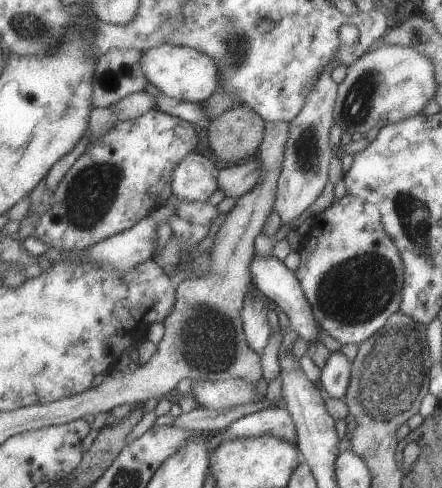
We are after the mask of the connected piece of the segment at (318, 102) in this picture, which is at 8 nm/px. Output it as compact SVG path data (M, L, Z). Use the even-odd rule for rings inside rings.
M327 70L309 89L301 110L288 122L288 137L284 144L282 167L276 182L273 211L277 212L281 225L291 224L311 204L327 184L327 166L334 153L329 145L328 131L332 123L332 106L337 83Z

